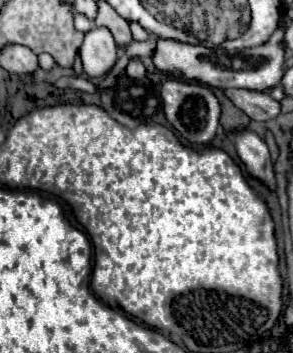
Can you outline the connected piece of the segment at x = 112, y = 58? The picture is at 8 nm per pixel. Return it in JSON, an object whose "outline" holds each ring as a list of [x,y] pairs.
{"outline":[[[91,29],[81,47],[81,61],[89,77],[103,77],[117,61],[117,47],[107,29]]]}

